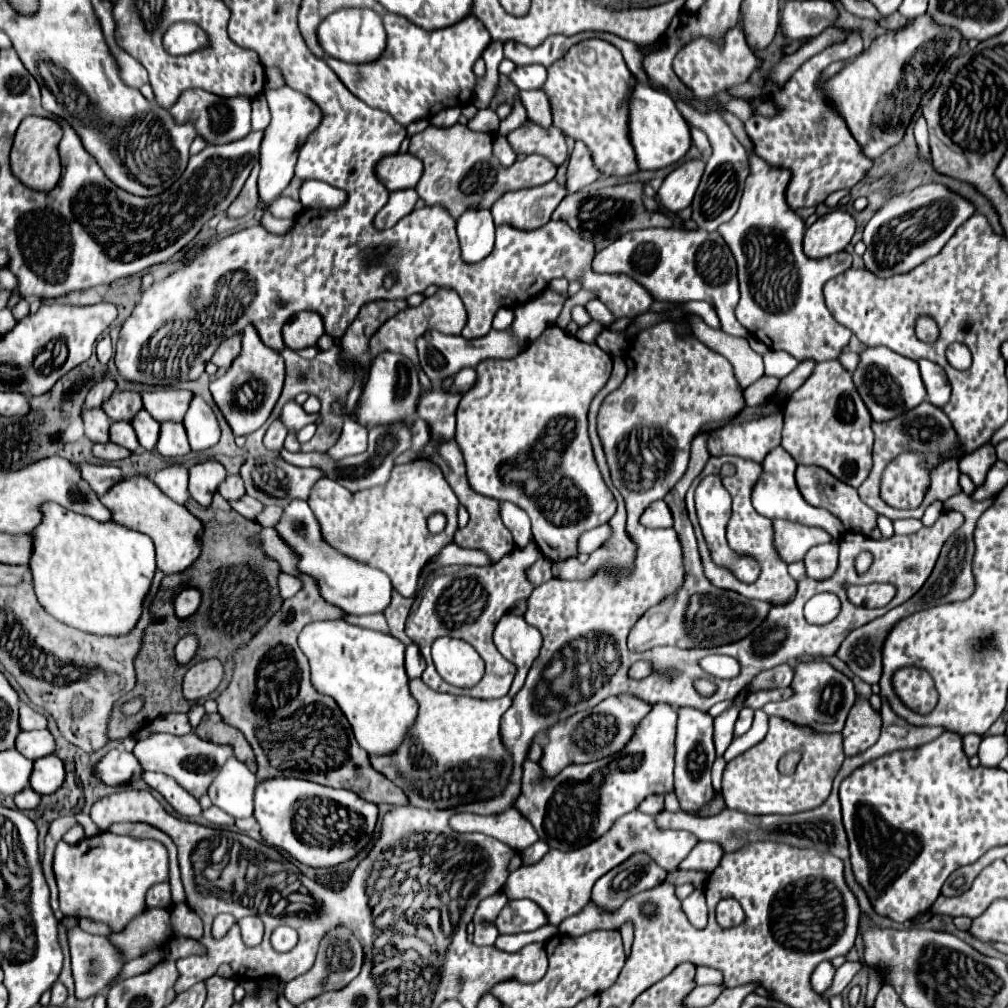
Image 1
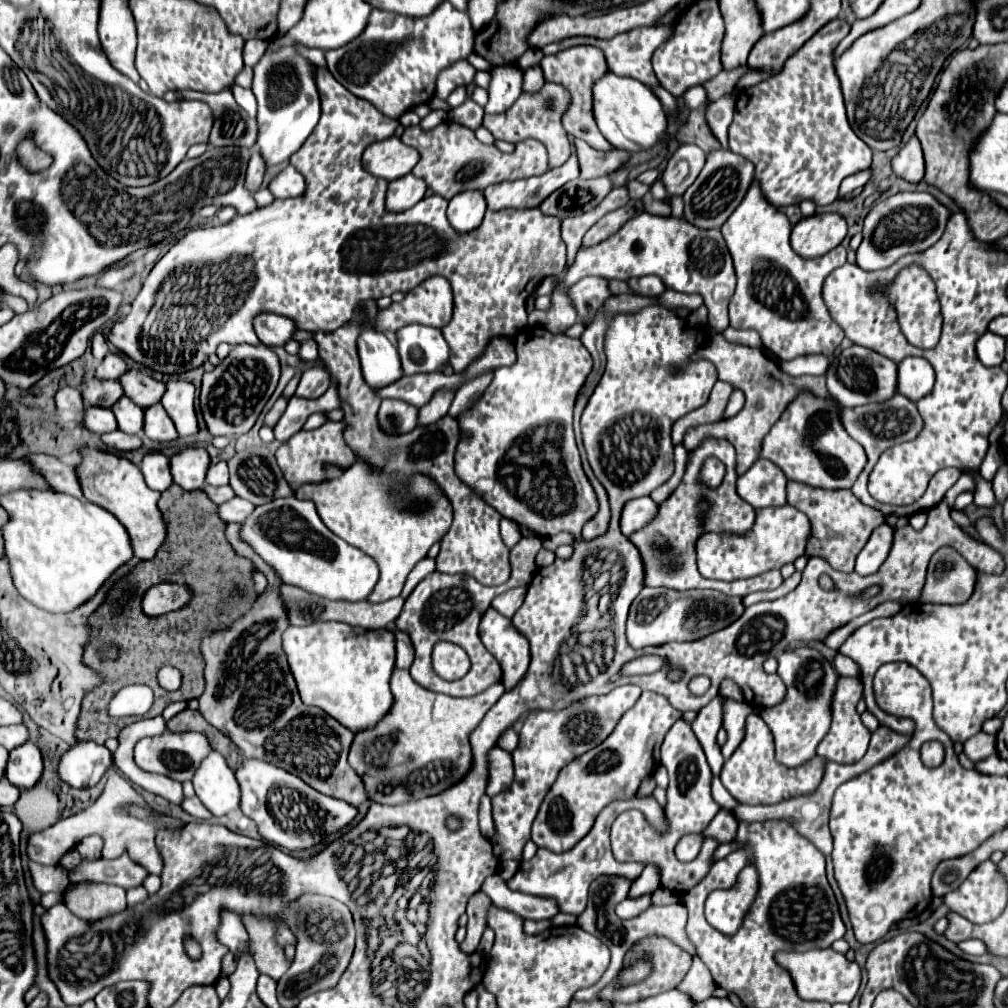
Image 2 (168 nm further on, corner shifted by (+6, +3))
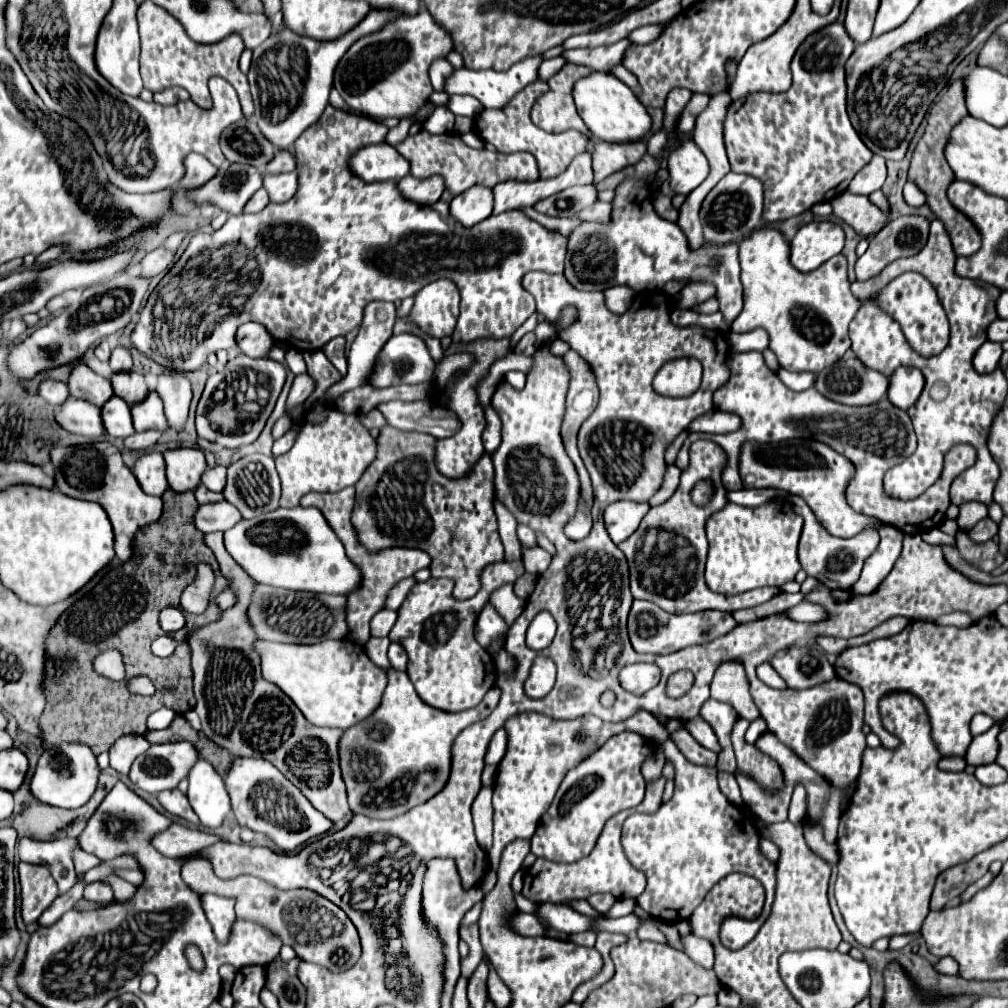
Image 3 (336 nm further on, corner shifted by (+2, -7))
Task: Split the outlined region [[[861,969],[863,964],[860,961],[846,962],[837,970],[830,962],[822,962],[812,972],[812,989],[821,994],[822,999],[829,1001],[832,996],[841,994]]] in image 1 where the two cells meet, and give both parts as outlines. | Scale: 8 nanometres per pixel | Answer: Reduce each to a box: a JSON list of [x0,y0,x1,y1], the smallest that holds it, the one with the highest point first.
[[821,961,863,1001],[812,962,837,994]]

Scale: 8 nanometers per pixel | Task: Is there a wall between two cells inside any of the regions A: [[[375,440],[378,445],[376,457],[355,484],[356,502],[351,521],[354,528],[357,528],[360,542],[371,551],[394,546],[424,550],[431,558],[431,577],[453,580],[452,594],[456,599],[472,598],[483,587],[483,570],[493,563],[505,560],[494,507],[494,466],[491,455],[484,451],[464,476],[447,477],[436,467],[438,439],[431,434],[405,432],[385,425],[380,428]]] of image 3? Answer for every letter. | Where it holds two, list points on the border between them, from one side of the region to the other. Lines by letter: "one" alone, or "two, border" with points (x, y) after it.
A: one

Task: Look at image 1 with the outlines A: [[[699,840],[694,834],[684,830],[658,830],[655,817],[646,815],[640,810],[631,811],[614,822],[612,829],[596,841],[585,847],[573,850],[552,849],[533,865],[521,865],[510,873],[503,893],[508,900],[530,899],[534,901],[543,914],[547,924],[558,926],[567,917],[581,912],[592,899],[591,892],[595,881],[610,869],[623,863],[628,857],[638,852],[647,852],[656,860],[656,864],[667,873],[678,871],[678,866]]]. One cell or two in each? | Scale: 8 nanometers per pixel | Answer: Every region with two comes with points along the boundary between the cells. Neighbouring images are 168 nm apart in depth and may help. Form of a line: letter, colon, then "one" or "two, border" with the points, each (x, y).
A: one

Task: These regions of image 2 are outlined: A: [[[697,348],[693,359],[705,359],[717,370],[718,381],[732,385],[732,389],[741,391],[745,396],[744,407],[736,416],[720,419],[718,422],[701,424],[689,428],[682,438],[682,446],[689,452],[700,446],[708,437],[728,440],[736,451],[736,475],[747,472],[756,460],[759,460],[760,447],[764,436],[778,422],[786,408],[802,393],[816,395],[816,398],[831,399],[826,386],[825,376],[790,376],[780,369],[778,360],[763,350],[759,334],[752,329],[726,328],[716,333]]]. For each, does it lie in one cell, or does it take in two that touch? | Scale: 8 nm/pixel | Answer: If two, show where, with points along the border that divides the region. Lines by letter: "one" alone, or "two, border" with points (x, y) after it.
A: two, border (720, 334), (730, 341), (762, 349)

